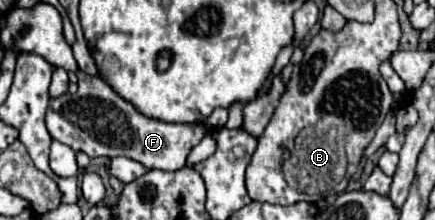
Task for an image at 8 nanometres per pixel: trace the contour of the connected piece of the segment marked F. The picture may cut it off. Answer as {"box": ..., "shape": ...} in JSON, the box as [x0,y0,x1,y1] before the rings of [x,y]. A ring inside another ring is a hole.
{"box":[46,87,204,171],"shape":[[[78,87],[76,95],[50,99],[46,127],[52,139],[84,151],[88,157],[130,157],[148,169],[178,171],[186,165],[190,149],[204,137],[202,125],[178,125],[144,117],[112,87]]]}

